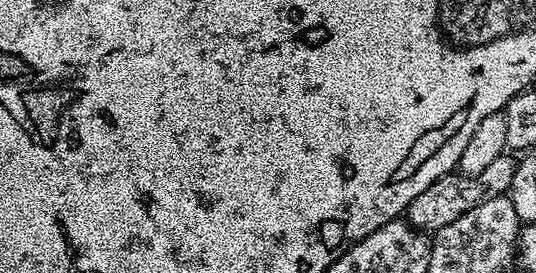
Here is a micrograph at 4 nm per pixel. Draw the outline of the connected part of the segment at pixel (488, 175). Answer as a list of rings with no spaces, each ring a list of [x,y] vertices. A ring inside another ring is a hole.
[[[511,155],[499,156],[477,176],[465,176],[453,170],[447,176],[438,178],[430,186],[426,186],[426,190],[422,190],[422,194],[418,194],[414,202],[410,202],[410,206],[406,209],[408,223],[417,230],[434,234],[442,226],[454,222],[454,218],[464,214],[466,210],[474,210],[474,206],[482,202],[505,195],[511,189],[517,165],[517,161],[511,160],[509,156]]]

